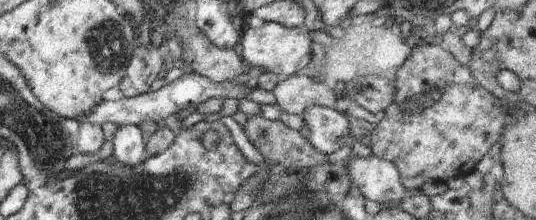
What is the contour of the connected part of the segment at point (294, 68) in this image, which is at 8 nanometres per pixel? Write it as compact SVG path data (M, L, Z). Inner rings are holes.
M267 22L261 28L248 28L242 32L239 52L247 67L264 67L264 72L272 72L283 78L297 75L303 67L311 62L313 46L310 32L304 26L289 28L278 22Z

